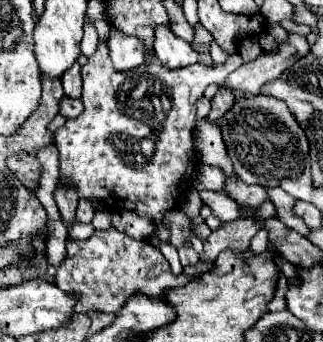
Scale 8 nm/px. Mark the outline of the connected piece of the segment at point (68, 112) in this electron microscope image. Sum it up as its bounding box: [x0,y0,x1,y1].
[60,96,82,118]

